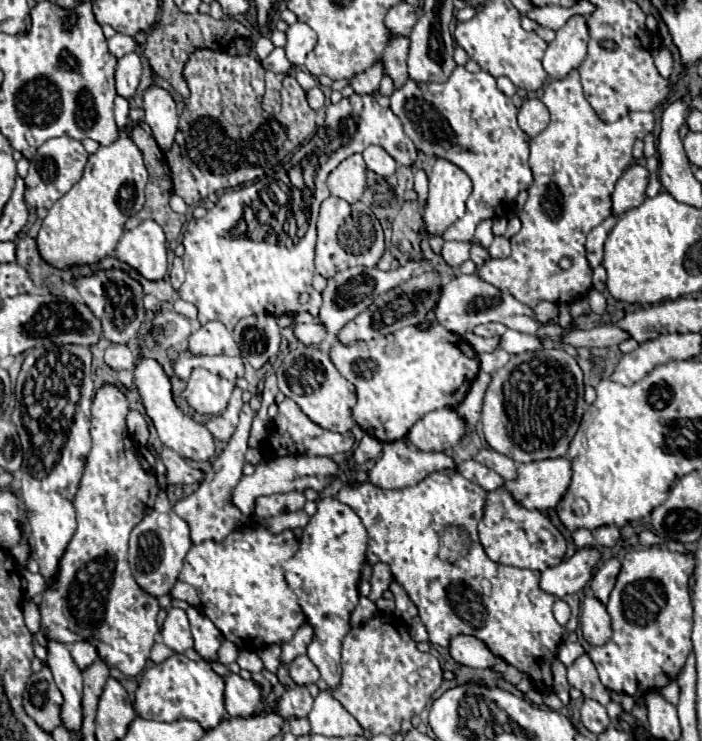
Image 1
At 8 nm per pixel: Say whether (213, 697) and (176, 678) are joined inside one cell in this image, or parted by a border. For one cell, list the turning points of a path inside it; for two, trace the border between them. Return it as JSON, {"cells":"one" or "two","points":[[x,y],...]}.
{"cells":"one","points":[[199,699],[191,685]]}

